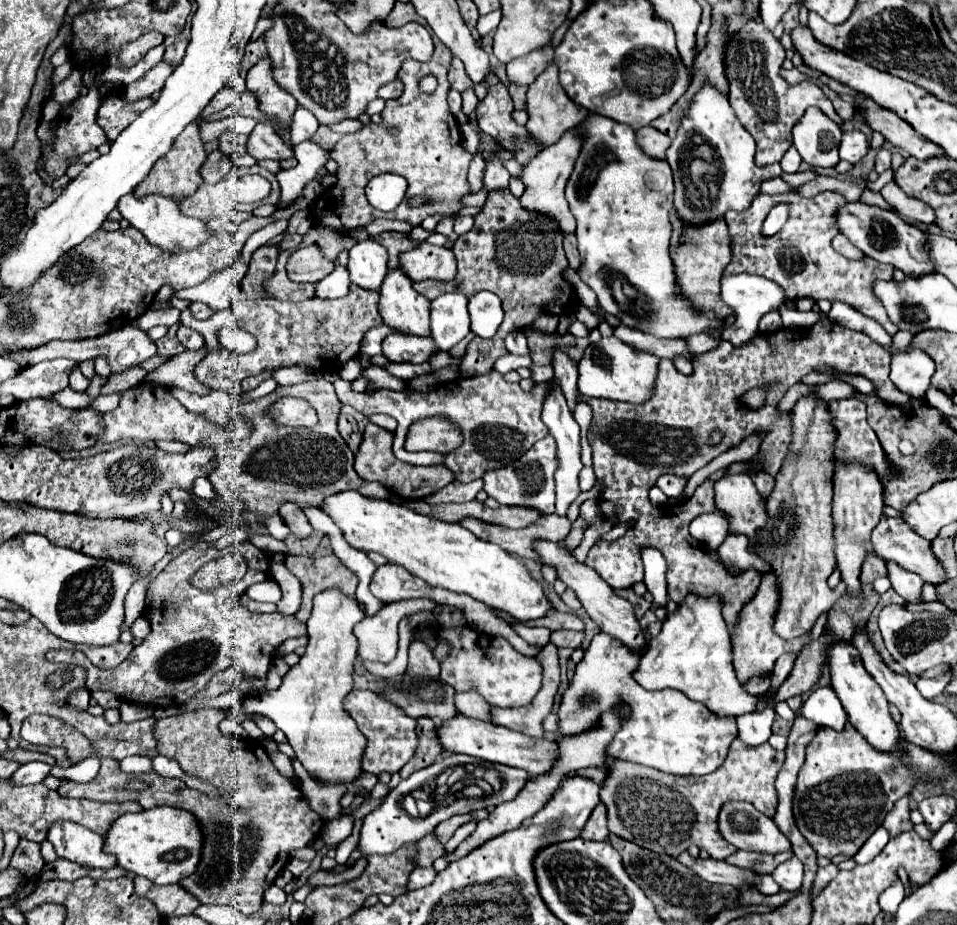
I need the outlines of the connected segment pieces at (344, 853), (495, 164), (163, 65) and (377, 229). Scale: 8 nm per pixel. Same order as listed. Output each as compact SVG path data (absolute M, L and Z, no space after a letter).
M363 818L354 823L352 833L346 840L342 841L336 848L335 860L338 865L343 865L348 861L350 854L356 848L359 841L359 834L362 827Z
M500 146L498 154L486 162L486 174L484 174L484 186L488 190L494 190L494 188L500 188L500 186L508 186L508 180L510 180L510 174L506 172L506 168L502 166L504 160L512 160L512 154L508 154L508 150L504 150Z
M162 60L152 70L148 70L140 80L136 80L124 88L126 100L140 100L140 98L154 96L156 92L160 92L164 88L164 82L172 72L174 72L174 66Z
M376 219L374 222L370 222L366 228L370 235L377 235L382 232L402 232L402 234L408 234L412 228L406 224L406 222L390 222L390 219Z

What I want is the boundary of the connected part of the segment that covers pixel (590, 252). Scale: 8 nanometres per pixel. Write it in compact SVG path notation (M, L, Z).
M588 116L580 126L582 130L582 138L584 138L584 146L582 146L582 152L580 152L580 158L576 160L576 168L568 180L568 186L566 186L566 200L570 204L570 210L578 222L578 228L576 228L576 238L578 238L578 250L580 250L580 256L584 258L584 264L580 268L580 278L596 292L598 296L598 302L600 306L618 316L624 326L628 328L634 328L634 330L640 330L640 332L646 332L646 334L652 334L656 338L690 338L690 336L696 336L696 334L706 334L706 332L712 332L712 330L722 330L724 328L724 318L716 318L714 312L704 312L704 310L698 310L694 308L694 304L690 300L684 298L682 290L678 288L678 282L676 282L676 272L674 272L674 264L672 264L672 258L670 258L670 252L668 252L668 242L670 242L670 234L672 234L672 226L670 226L670 210L672 210L672 198L674 198L674 184L672 184L672 170L668 166L668 162L656 162L656 160L650 160L646 158L644 154L640 154L638 146L636 146L636 134L630 126L620 126L618 122L612 122L610 118L600 118L600 116Z

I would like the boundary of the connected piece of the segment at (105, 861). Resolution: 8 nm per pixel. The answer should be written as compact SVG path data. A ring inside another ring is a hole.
M58 822L56 826L52 826L52 830L48 832L48 842L52 842L52 846L60 858L66 858L80 866L102 868L102 870L116 868L116 856L108 854L108 852L104 854L104 838L84 826L76 826L74 822Z

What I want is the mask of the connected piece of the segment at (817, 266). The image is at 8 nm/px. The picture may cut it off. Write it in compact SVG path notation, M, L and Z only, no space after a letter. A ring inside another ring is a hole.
M830 190L820 192L814 198L802 198L796 192L784 192L776 196L760 192L748 210L726 212L724 218L732 236L732 262L726 266L724 274L748 272L765 276L785 288L785 300L789 301L808 296L814 300L850 302L850 306L882 324L888 334L896 334L898 326L890 322L880 298L876 298L872 290L872 284L876 280L892 280L894 268L872 258L848 260L832 248L832 238L840 232L836 216L846 202L848 200L840 192ZM782 202L790 204L788 222L776 236L762 238L762 222L766 220L770 208Z

